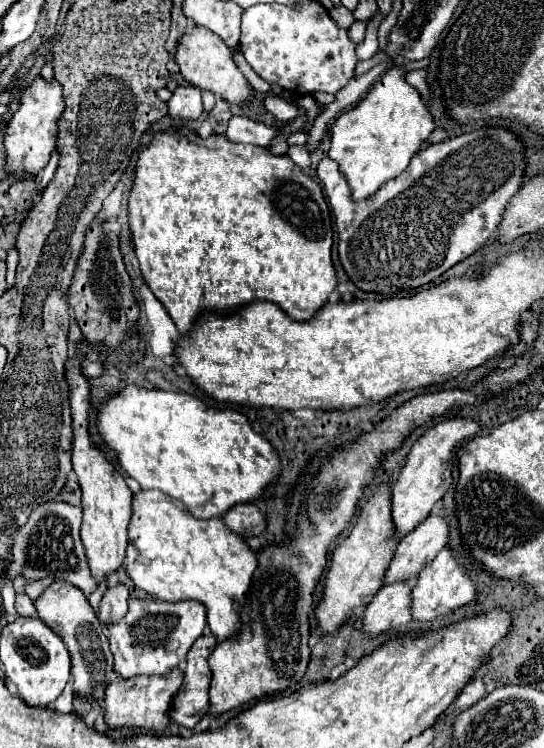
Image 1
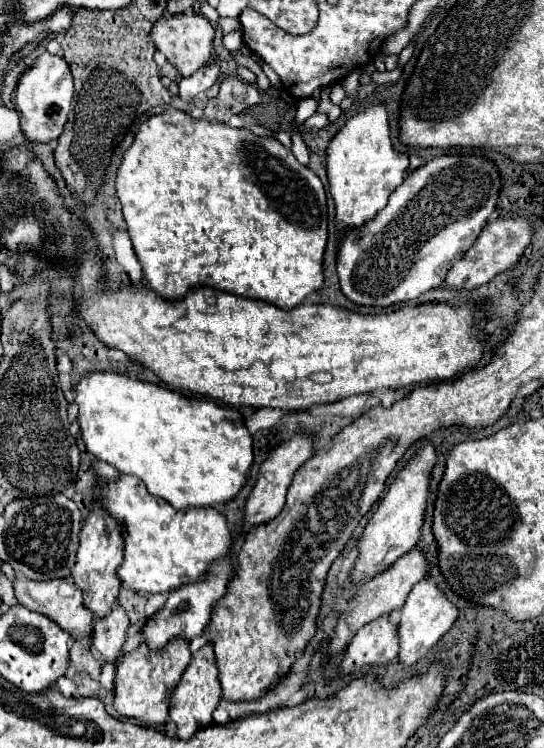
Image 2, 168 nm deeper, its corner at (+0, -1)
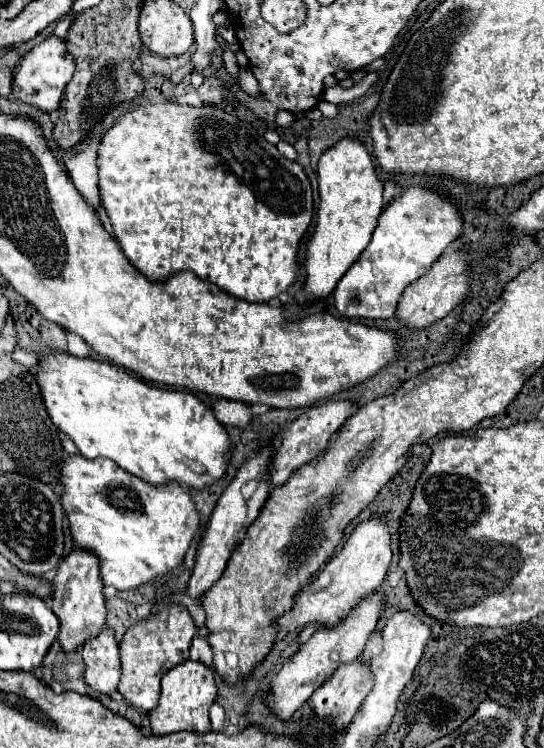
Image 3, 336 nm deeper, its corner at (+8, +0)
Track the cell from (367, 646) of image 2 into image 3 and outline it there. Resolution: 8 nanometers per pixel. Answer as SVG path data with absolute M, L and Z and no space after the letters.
M360 659L348 661L346 665L340 665L340 669L336 669L336 673L332 673L332 677L328 677L328 681L324 681L324 685L320 685L320 689L316 689L312 693L310 705L312 705L316 717L330 717L334 721L336 729L342 731L352 721L352 717L356 715L360 703L370 693L370 689L372 689L370 663L364 663Z

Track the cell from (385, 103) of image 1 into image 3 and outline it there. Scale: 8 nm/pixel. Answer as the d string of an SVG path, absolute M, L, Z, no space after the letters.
M356 135L340 139L334 147L322 153L318 163L318 181L320 209L316 231L308 241L306 251L306 287L296 295L300 303L328 297L334 291L340 277L370 243L370 235L376 229L376 221L382 211L384 181L378 177L368 149Z

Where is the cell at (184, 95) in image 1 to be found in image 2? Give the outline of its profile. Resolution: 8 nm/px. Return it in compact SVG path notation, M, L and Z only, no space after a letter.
M214 56L214 60L200 70L196 70L192 76L186 76L180 80L180 98L182 100L194 100L204 94L206 88L210 88L220 74L220 58Z

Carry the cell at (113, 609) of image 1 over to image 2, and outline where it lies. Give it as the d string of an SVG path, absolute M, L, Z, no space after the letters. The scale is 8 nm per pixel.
M116 604L112 608L112 614L102 620L94 620L94 634L92 634L92 648L100 654L100 660L104 664L114 664L118 658L118 652L126 640L126 630L130 626L130 620L126 612Z

